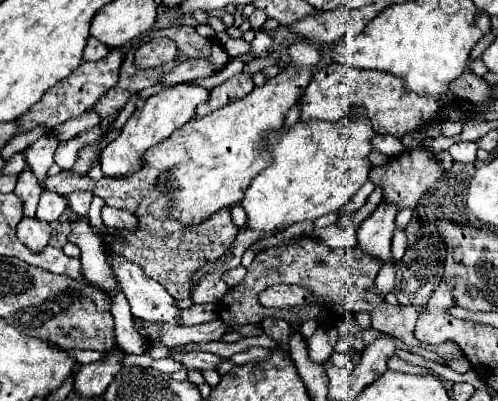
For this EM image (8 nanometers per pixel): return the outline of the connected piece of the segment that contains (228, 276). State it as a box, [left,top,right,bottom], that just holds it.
[223,265,245,287]

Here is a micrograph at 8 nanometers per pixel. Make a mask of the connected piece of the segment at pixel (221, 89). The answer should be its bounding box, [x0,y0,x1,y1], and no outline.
[193,73,255,119]

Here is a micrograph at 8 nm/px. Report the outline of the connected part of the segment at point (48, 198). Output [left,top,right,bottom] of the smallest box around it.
[37,191,65,223]

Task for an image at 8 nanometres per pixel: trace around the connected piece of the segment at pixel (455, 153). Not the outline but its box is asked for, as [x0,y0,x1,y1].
[449,141,477,163]

